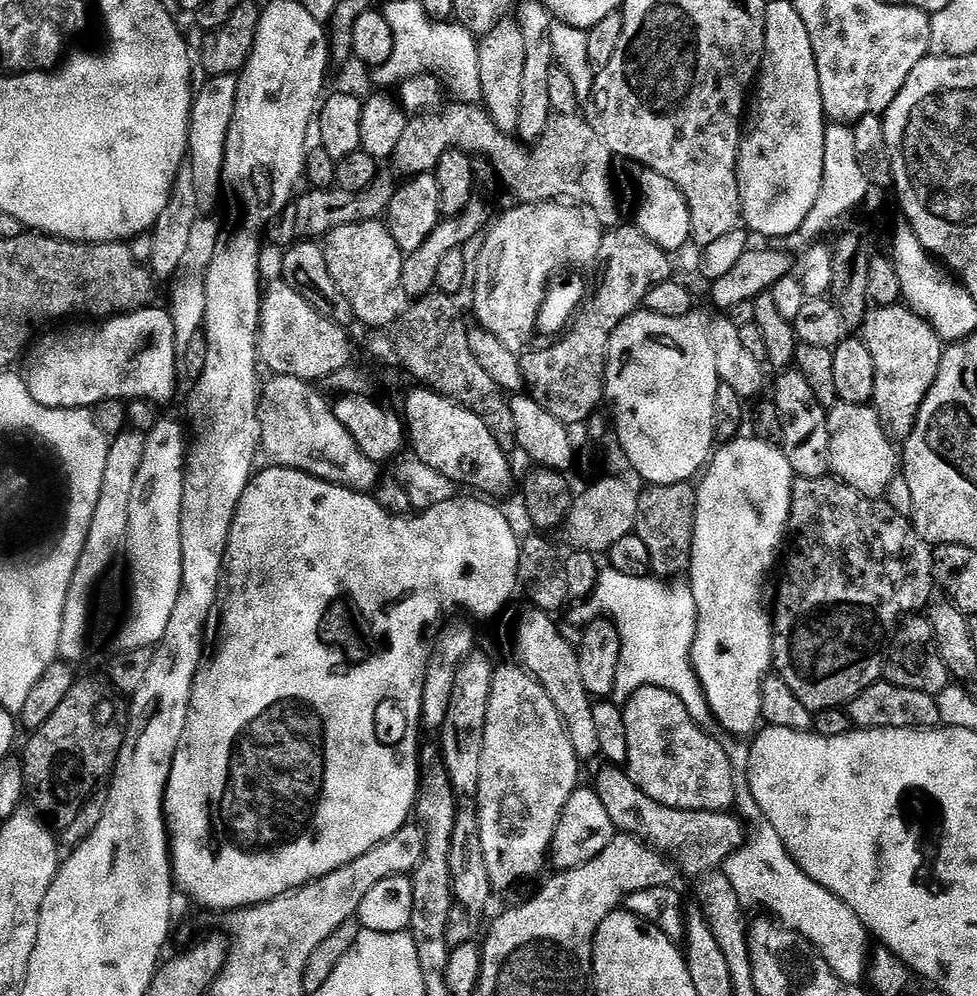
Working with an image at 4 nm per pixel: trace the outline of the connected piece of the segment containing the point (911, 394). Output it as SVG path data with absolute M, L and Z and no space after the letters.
M899 303L873 307L864 319L862 339L874 357L871 403L882 422L882 430L893 442L908 440L918 422L922 402L926 402L926 394L930 394L930 386L938 378L945 345L924 317Z

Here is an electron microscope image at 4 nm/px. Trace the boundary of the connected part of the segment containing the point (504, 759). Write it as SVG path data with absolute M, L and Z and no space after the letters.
M515 663L508 664L505 668L497 667L492 674L492 685L490 686L489 705L486 706L486 738L482 746L482 774L478 777L478 794L474 798L475 807L478 809L478 819L480 822L480 841L482 842L482 854L486 854L486 874L490 874L493 893L508 892L515 884L520 884L523 880L528 880L531 876L536 876L544 868L544 863L549 863L552 851L552 840L556 836L556 831L560 825L560 818L564 814L564 807L568 799L575 794L580 780L580 767L582 761L576 755L574 746L568 737L566 726L562 722L560 712L550 702L550 694L538 683L529 672L517 666Z

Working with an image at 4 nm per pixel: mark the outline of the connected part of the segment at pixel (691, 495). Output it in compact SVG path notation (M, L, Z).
M653 484L639 493L634 534L650 550L652 572L660 578L680 578L692 566L692 543L696 521L696 488L686 484Z

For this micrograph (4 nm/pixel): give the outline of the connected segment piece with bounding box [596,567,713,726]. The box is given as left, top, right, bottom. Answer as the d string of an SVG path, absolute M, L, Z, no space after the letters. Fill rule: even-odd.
M605 567L597 578L596 589L600 592L600 604L604 608L612 608L611 619L615 624L628 624L620 635L620 664L624 668L624 680L616 680L616 684L624 684L624 688L616 688L614 693L615 703L623 706L628 703L631 694L628 693L628 684L637 684L639 688L650 683L651 680L660 680L660 688L672 684L672 693L679 700L688 700L686 710L690 718L701 726L713 723L712 711L704 698L700 683L696 678L696 672L692 669L692 643L696 633L696 603L691 587L684 582L665 582L660 578L630 578L630 574L618 574L618 570ZM644 660L660 660L660 664L644 664ZM648 668L656 668L656 676L648 672Z

